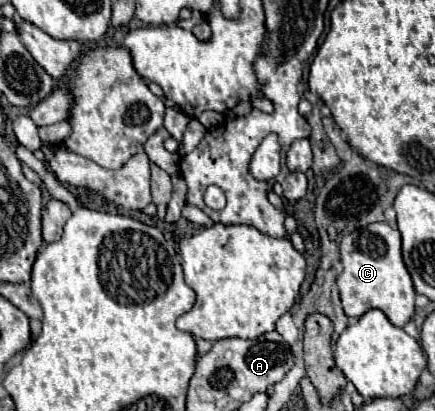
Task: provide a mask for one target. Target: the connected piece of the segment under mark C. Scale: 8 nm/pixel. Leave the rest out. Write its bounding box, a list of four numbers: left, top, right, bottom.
[336,223,414,327]

